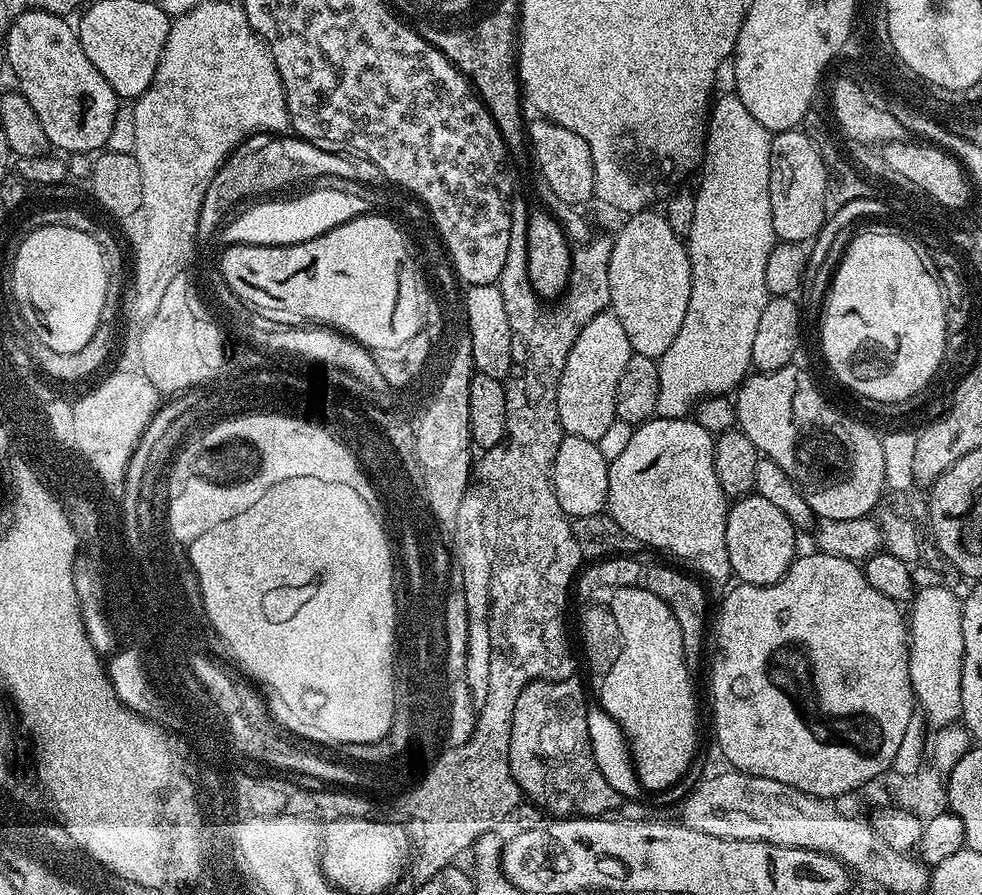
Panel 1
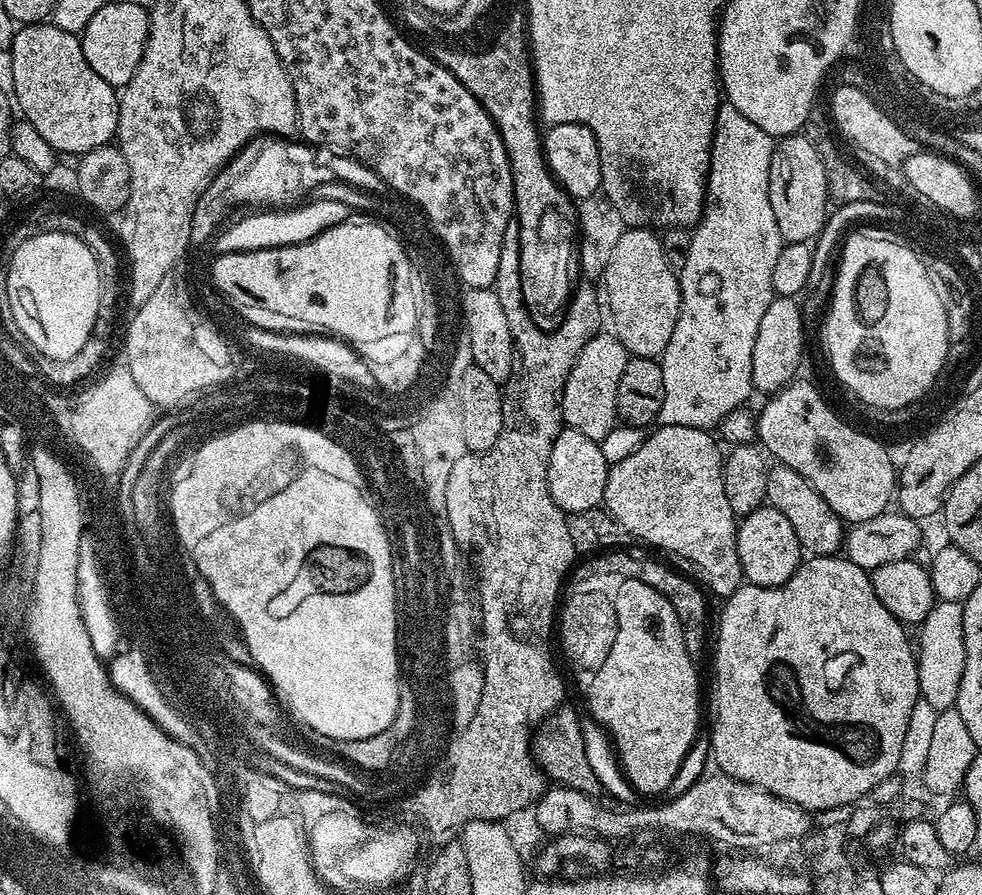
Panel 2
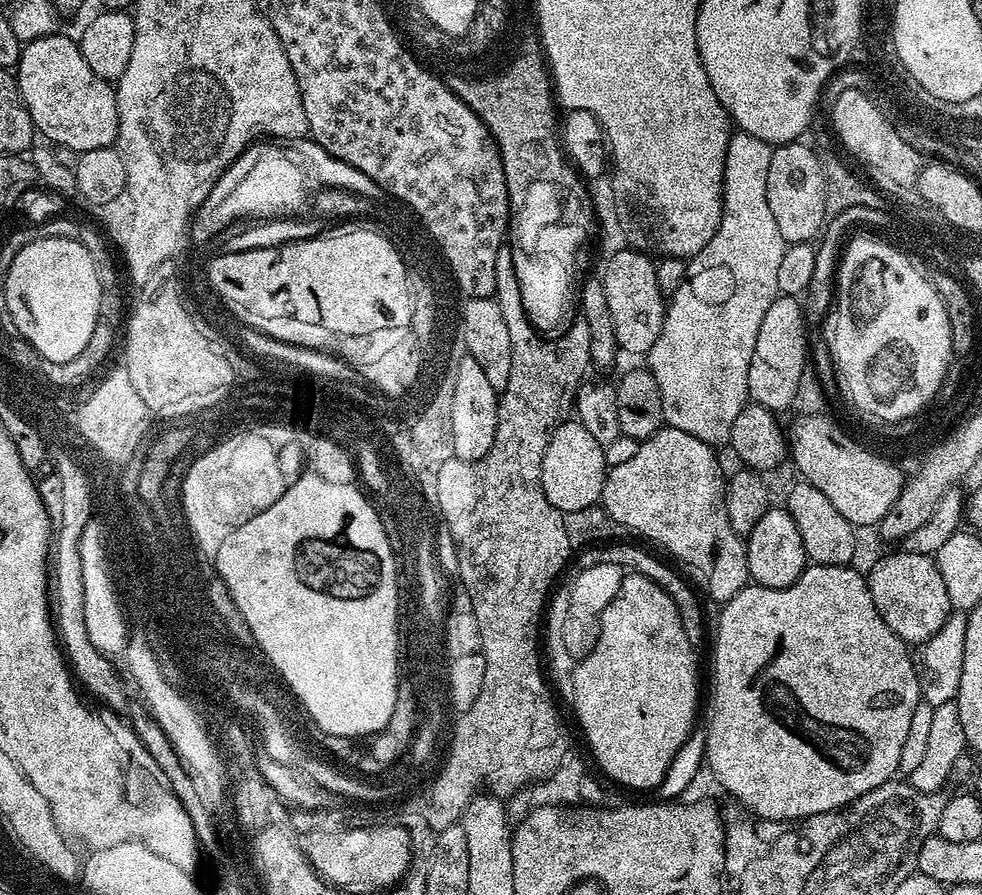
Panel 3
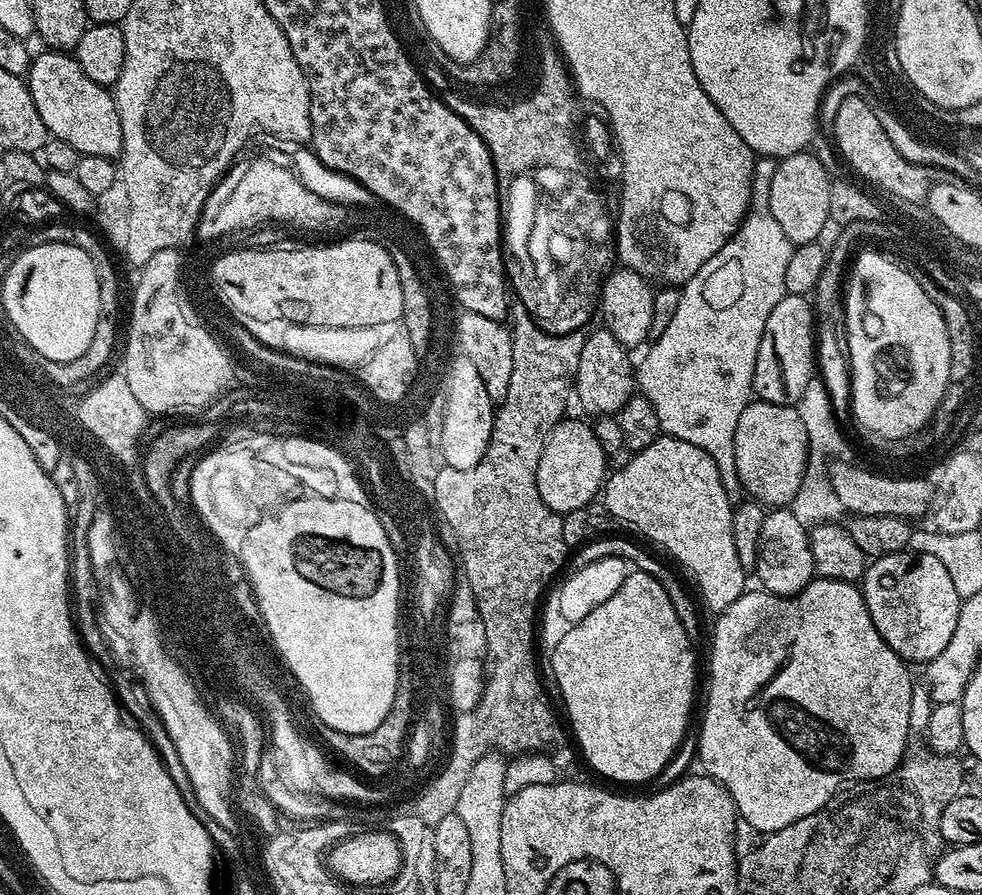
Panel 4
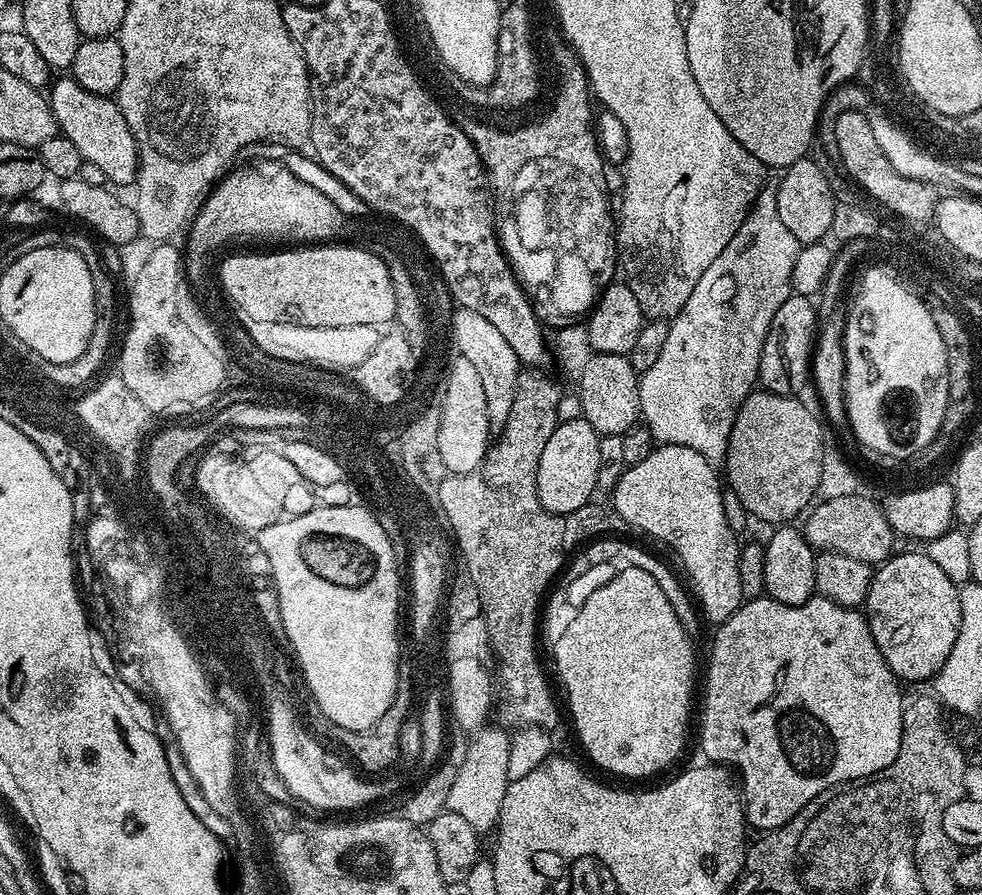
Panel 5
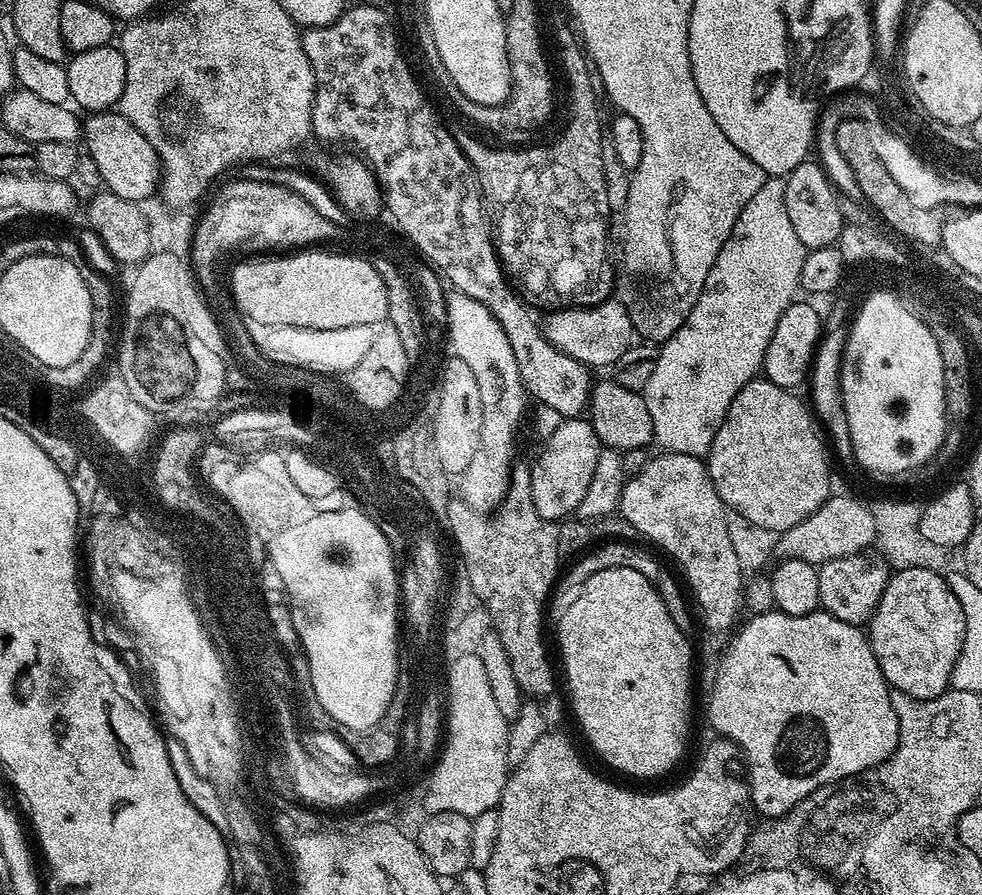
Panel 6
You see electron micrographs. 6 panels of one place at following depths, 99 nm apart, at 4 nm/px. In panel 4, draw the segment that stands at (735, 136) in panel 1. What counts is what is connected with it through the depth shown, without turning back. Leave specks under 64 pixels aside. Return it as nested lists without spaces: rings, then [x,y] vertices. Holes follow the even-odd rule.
[[[757,159],[756,169],[752,171],[752,200],[748,203],[748,212],[740,223],[740,229],[726,242],[726,246],[722,246],[722,250],[718,250],[718,254],[714,254],[714,258],[710,258],[710,262],[702,266],[702,270],[698,270],[698,274],[682,285],[678,310],[674,310],[670,326],[651,341],[652,349],[645,354],[641,364],[639,361],[634,372],[639,395],[647,398],[654,406],[654,414],[658,414],[661,433],[690,442],[690,446],[698,446],[698,450],[706,450],[706,454],[714,458],[726,498],[734,506],[746,496],[736,473],[734,430],[738,430],[738,418],[742,418],[742,410],[746,410],[754,396],[754,362],[758,358],[762,330],[766,330],[770,310],[774,310],[786,294],[786,266],[794,247],[768,209],[770,178],[774,178],[776,166],[775,159]]]

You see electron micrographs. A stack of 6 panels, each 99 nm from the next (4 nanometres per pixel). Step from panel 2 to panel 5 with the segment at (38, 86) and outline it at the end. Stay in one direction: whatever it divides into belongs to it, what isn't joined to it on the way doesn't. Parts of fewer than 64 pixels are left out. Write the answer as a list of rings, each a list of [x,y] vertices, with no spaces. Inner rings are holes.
[[[56,78],[51,81],[46,99],[52,107],[59,135],[74,142],[82,160],[99,166],[102,174],[106,174],[109,185],[131,185],[135,181],[140,162],[140,156],[136,152],[136,139],[134,134],[130,134],[130,126],[126,126],[126,118],[122,118],[122,110],[112,96],[90,94],[90,90],[78,86],[74,79]]]

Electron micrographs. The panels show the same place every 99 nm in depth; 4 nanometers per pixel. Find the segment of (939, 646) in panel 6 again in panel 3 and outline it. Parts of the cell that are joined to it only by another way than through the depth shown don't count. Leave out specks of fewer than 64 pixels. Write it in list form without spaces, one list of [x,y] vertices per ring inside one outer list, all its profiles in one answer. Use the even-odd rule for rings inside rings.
[[[911,550],[903,551],[892,552],[882,557],[872,569],[867,569],[868,589],[874,606],[878,606],[878,614],[882,614],[882,622],[886,622],[905,644],[923,646],[938,634],[954,609],[935,559]]]

